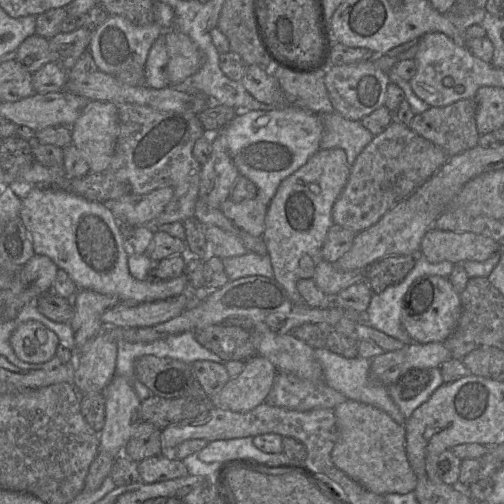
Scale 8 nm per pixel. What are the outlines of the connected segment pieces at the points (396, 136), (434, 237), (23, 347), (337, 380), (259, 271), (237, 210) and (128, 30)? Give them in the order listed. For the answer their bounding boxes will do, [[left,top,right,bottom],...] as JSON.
[[332,119,449,234],[420,229,502,263],[10,321,57,364],[314,348,406,424],[222,251,273,281],[219,197,268,237],[88,15,164,76]]

